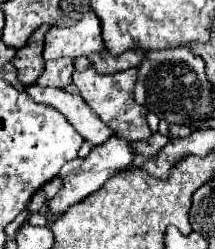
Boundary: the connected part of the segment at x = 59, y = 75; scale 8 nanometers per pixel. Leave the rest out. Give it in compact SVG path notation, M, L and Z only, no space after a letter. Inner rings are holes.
M59 58L51 60L45 64L45 70L41 78L37 80L39 86L55 86L55 88L65 88L71 84L71 74L73 74L73 60L71 58Z

